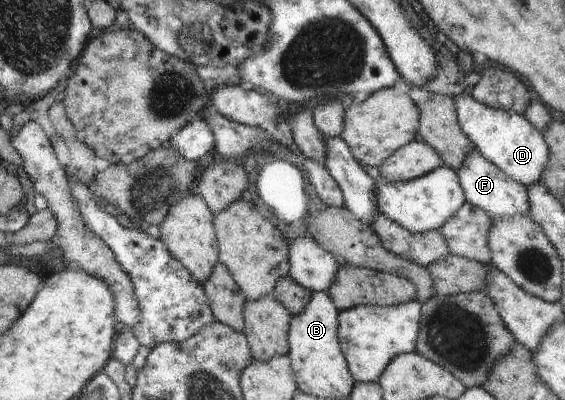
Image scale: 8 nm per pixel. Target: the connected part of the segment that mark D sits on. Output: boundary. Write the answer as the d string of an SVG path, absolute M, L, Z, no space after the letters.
M469 90L455 96L454 100L462 133L481 156L524 187L532 187L540 181L549 162L549 149L542 132L536 130L524 115L480 104L470 96Z

